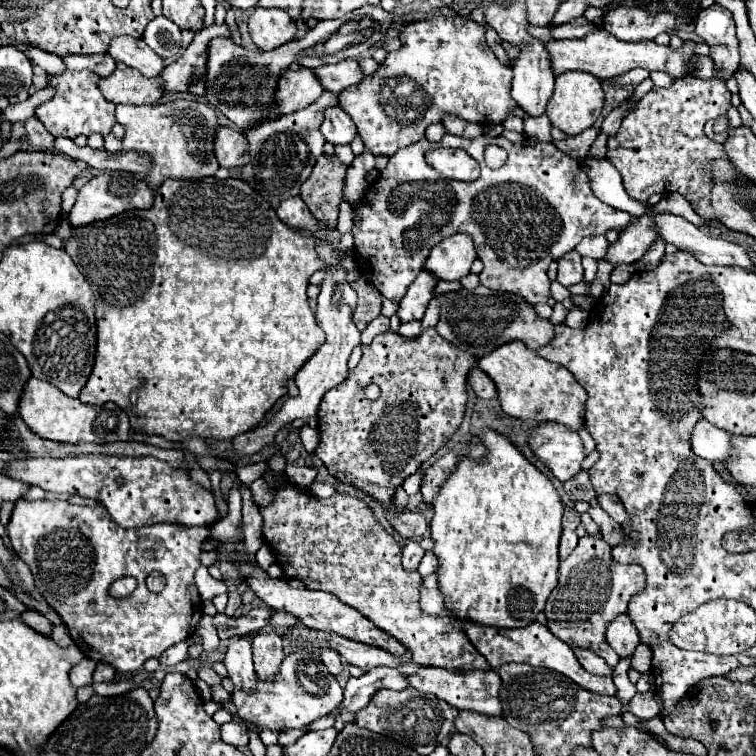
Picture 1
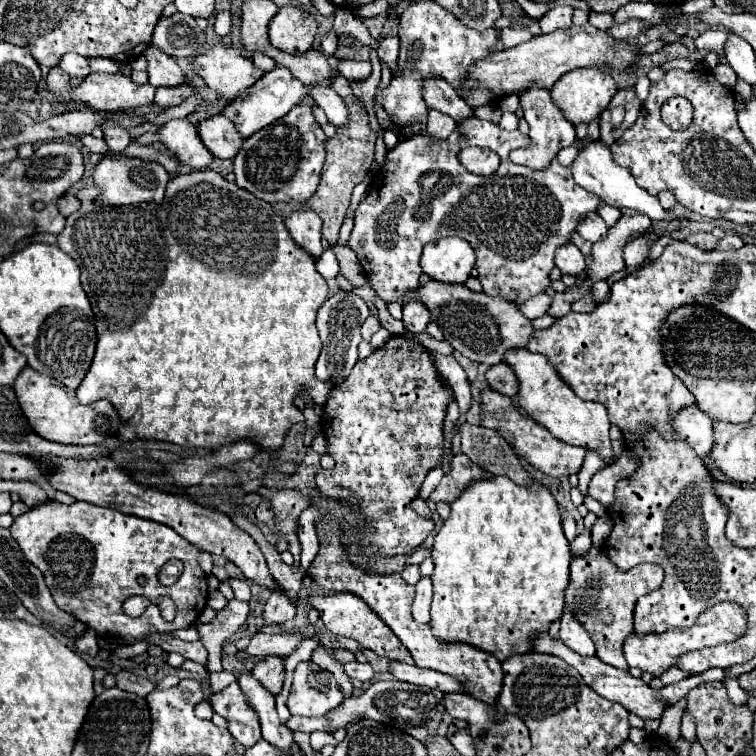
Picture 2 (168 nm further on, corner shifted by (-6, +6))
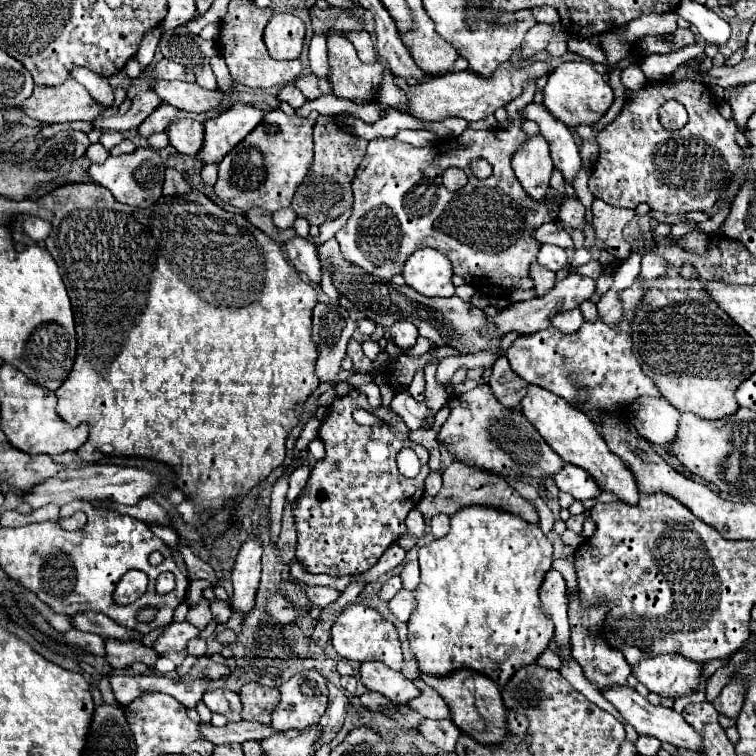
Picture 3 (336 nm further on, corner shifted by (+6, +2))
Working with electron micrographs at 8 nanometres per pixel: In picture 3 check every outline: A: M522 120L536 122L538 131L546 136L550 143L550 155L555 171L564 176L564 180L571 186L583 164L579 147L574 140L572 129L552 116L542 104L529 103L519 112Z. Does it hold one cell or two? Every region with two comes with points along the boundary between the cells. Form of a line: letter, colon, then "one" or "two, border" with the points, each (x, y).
A: one

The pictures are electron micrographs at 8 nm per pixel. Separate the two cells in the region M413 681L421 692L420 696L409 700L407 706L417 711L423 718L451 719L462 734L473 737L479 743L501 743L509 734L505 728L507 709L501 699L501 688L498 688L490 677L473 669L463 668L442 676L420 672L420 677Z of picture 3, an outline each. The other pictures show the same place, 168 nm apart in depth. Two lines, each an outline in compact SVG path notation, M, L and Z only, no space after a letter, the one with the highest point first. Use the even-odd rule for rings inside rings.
M456 669L448 675L436 676L420 672L419 679L429 685L448 705L452 713L451 721L460 728L462 734L469 735L479 743L495 744L501 743L509 733L505 728L506 706L501 699L501 688L490 677L473 669Z
M414 679L421 692L420 696L415 699L409 700L407 706L413 711L417 711L423 718L442 720L451 719L452 713L444 702L444 698L438 694L432 687L424 684L422 679Z

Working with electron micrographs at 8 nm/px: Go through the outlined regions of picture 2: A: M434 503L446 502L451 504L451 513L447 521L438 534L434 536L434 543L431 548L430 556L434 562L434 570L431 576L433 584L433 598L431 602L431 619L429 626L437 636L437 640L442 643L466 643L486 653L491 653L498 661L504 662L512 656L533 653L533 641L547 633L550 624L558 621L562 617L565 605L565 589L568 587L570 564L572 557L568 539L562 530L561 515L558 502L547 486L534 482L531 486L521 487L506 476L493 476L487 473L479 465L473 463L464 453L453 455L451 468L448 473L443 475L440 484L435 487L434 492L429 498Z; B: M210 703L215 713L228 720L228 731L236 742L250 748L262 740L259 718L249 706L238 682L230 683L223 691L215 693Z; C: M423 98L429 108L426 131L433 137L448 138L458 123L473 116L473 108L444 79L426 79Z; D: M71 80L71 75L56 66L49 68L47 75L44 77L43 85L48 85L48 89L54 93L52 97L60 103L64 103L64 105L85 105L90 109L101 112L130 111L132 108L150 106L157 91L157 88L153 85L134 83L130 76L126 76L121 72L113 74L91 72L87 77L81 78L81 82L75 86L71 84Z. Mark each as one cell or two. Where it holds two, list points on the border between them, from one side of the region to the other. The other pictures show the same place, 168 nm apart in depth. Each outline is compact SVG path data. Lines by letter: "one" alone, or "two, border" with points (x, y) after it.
A: two, border (493, 477), (477, 479), (470, 483), (450, 503)
B: one
C: two, border (429, 108), (436, 108), (447, 114), (456, 124)
D: one

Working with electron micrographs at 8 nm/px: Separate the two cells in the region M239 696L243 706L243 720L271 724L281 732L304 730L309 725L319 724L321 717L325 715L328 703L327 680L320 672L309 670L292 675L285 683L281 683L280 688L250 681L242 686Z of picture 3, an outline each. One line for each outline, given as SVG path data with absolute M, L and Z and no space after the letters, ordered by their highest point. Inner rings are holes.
M316 670L299 672L281 683L279 696L280 702L271 715L271 725L281 732L291 729L304 730L309 725L319 724L321 717L325 715L328 703L327 680Z
M250 681L242 686L239 696L243 706L243 720L271 724L273 709L280 702L279 688Z

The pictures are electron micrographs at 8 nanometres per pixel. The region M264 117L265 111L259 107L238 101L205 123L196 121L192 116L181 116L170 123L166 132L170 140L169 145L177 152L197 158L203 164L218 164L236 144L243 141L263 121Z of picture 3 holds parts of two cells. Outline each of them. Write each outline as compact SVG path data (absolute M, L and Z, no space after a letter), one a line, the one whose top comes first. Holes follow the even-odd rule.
M238 101L204 125L204 146L197 160L218 164L232 148L250 134L264 119L265 111Z
M181 116L166 130L169 145L179 153L197 158L204 146L204 125L192 116Z

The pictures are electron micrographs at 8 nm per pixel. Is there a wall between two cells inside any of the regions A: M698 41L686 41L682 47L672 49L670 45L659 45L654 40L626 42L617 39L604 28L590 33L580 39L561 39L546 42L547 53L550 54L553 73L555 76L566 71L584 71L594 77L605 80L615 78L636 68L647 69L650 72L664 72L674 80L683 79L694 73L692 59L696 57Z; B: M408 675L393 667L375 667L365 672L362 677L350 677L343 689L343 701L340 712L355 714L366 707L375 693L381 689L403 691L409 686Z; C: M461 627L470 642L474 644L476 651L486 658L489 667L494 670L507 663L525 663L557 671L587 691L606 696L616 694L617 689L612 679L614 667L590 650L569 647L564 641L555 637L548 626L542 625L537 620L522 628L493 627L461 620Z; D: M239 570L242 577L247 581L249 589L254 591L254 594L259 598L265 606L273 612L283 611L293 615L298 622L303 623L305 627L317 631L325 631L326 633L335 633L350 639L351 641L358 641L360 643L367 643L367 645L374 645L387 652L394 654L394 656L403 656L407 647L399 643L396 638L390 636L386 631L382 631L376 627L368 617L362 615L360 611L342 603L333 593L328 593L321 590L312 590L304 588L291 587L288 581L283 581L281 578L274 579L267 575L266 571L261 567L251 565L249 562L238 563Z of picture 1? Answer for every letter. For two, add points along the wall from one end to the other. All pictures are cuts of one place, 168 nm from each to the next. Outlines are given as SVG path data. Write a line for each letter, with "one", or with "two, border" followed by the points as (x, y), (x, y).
A: one
B: one
C: two, border (573, 648), (572, 651), (575, 658), (586, 669), (594, 674), (611, 677)
D: one

